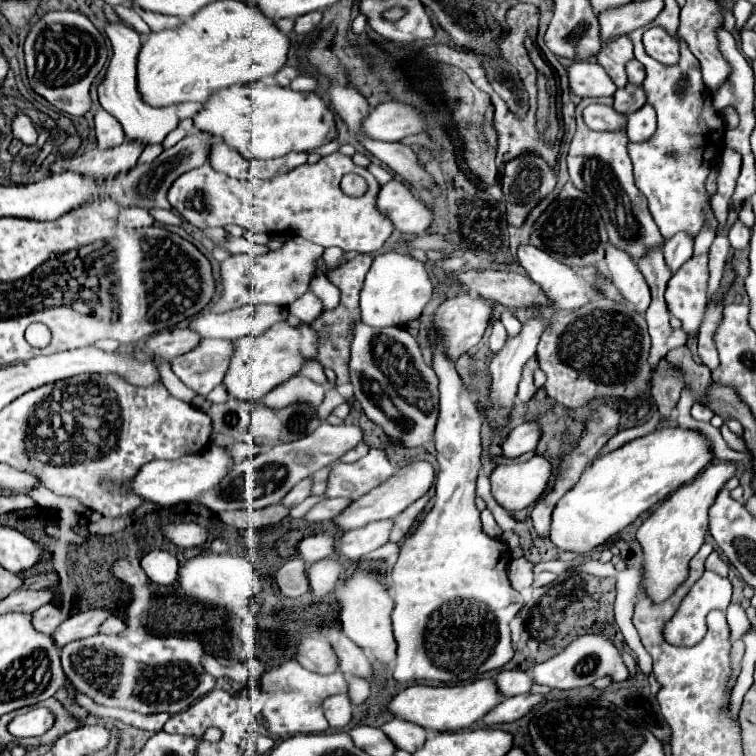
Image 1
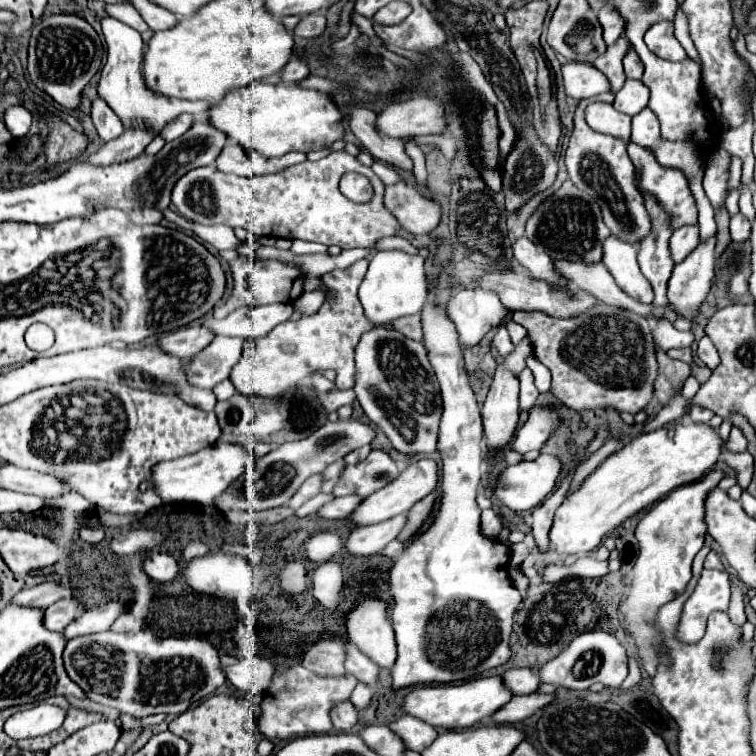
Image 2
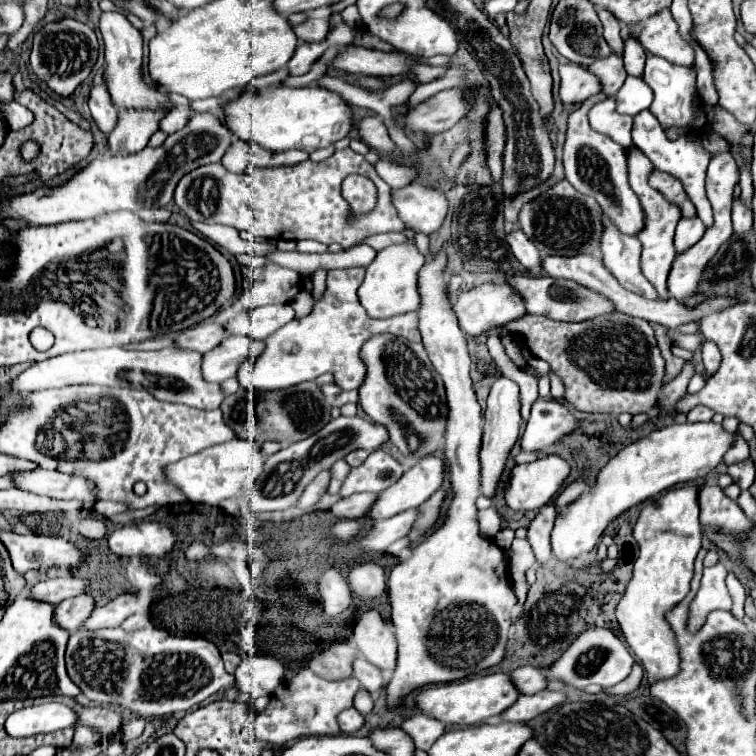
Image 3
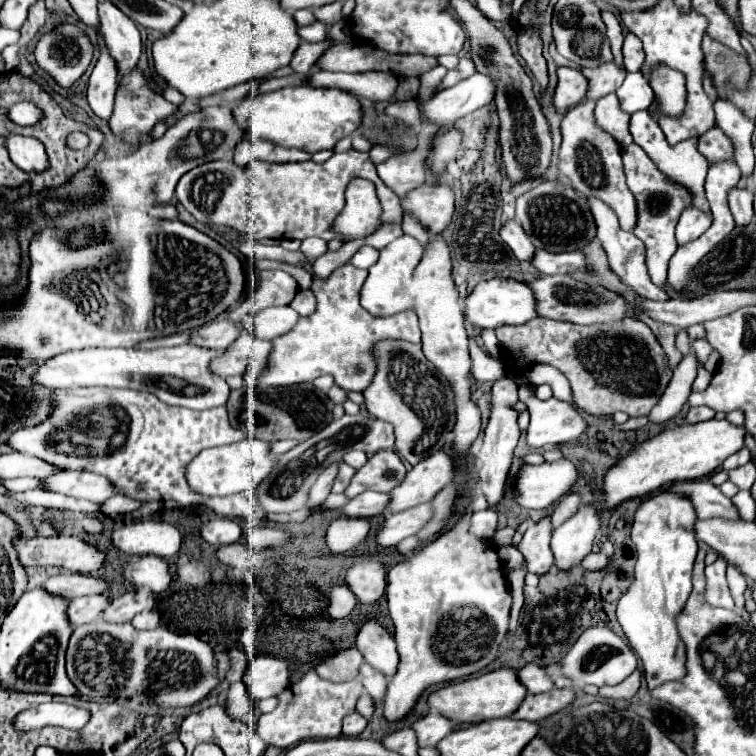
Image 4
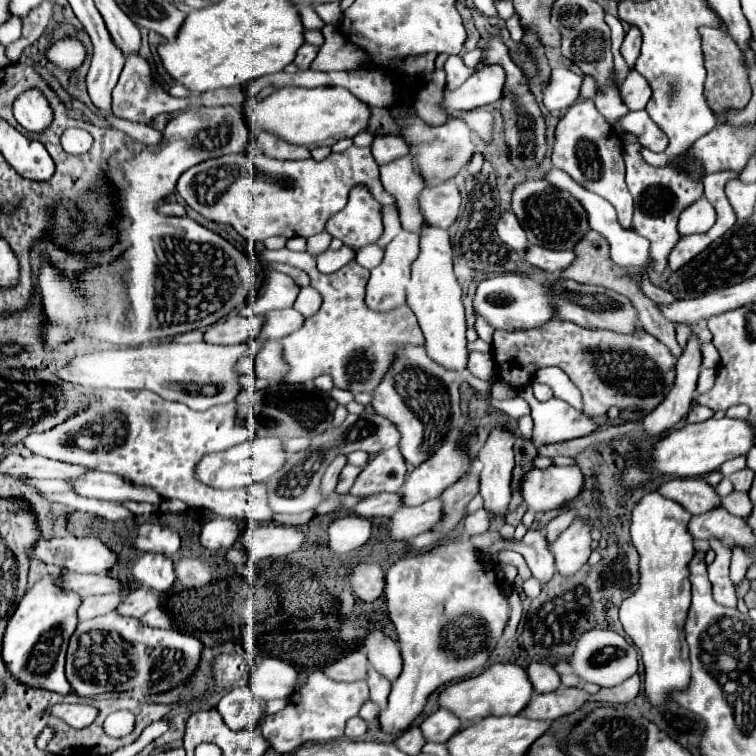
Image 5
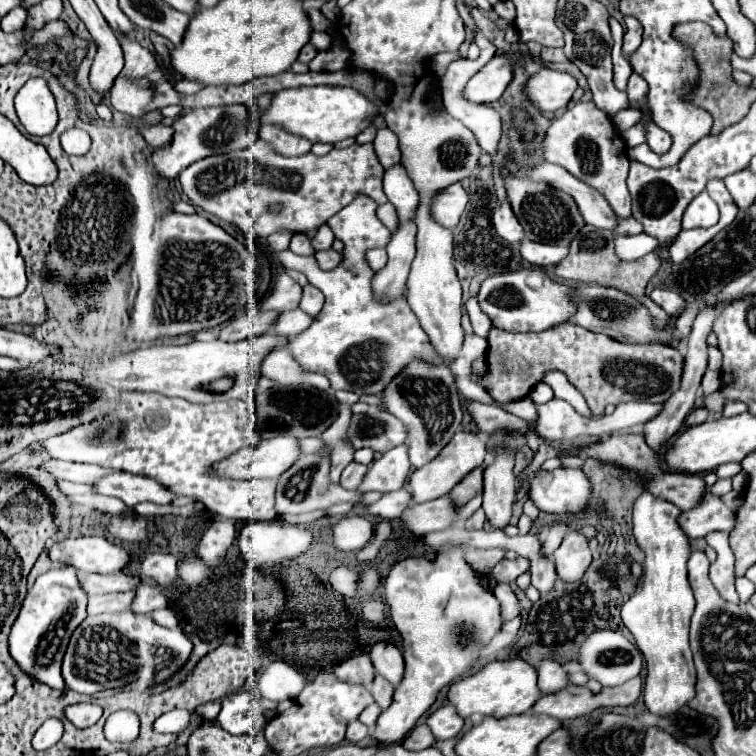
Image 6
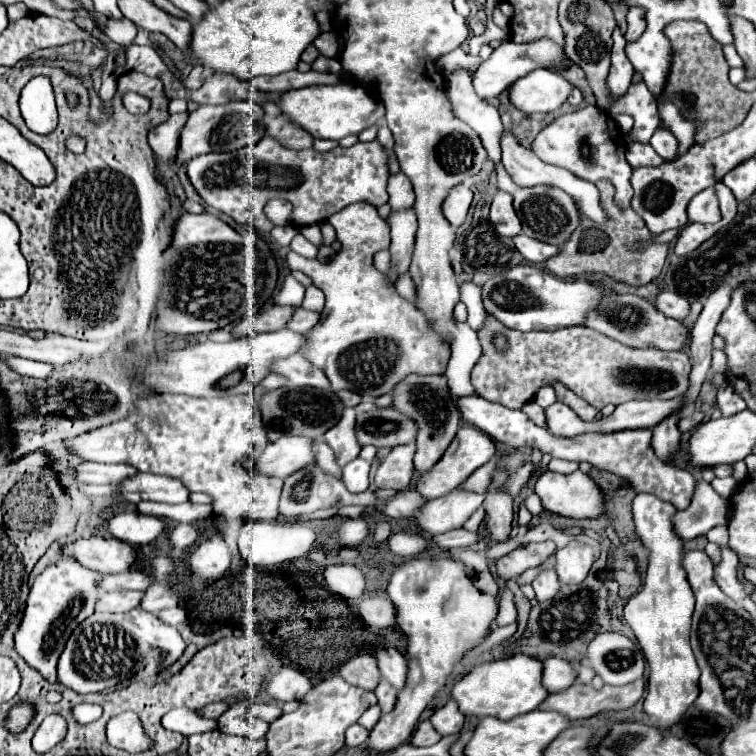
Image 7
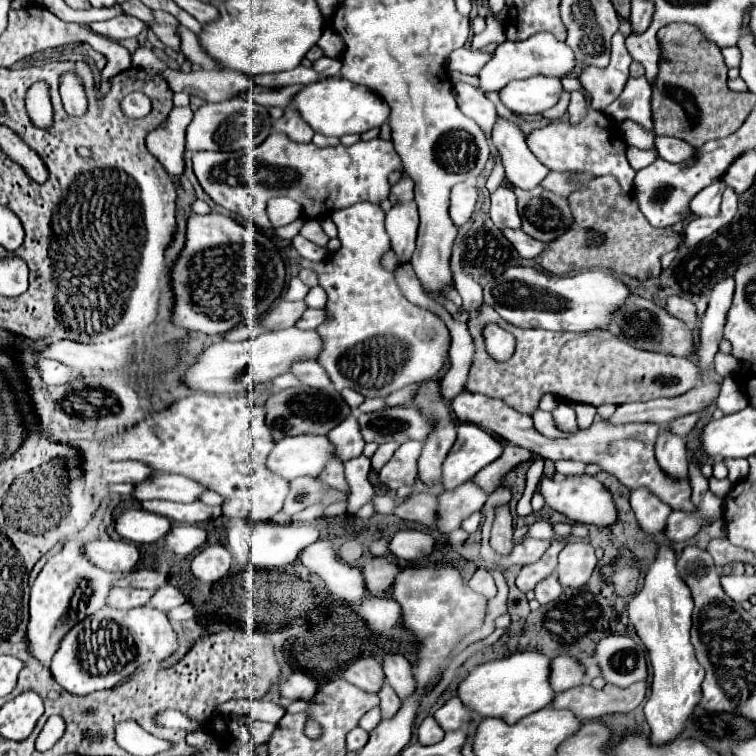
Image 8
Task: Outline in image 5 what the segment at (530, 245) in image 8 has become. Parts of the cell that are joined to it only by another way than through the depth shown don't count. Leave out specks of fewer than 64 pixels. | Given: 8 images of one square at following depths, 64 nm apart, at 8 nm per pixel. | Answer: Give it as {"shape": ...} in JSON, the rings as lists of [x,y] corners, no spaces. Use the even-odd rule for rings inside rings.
{"shape":[[[532,244],[524,252],[524,260],[546,272],[560,272],[572,262],[572,250],[548,250]]]}

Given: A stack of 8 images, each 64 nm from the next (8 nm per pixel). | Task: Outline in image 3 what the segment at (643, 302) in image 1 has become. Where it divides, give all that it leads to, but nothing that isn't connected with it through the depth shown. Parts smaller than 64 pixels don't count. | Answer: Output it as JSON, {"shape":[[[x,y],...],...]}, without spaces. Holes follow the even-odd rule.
{"shape":[[[602,214],[602,238],[600,248],[604,252],[604,266],[614,274],[614,278],[630,292],[640,294],[644,298],[656,300],[656,288],[644,278],[640,270],[640,254],[642,244],[636,236],[622,234],[614,222]]]}

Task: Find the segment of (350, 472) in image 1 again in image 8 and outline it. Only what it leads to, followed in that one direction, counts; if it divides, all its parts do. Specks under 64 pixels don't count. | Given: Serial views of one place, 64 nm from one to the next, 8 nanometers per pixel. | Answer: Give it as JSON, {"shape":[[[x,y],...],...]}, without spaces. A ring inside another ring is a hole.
{"shape":[[[406,442],[402,444],[394,456],[390,458],[390,462],[378,472],[380,480],[390,488],[390,490],[398,490],[402,486],[412,486],[418,474],[416,462],[418,456],[422,452],[422,442]]]}

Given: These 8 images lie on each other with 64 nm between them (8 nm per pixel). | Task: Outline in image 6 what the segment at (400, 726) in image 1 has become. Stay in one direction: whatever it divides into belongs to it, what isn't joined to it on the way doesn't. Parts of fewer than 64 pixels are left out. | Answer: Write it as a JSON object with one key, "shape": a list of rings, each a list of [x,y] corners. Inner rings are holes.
{"shape":[[[444,704],[432,716],[428,716],[426,724],[430,726],[436,740],[448,740],[448,738],[456,738],[462,732],[464,718],[458,716],[458,712],[452,704]]]}

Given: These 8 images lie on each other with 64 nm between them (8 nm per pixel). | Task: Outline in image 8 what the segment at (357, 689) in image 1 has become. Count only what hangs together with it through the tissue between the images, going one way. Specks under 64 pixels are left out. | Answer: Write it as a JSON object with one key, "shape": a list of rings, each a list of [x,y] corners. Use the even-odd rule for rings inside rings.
{"shape":[[[374,708],[374,710],[370,710],[370,712],[366,712],[364,716],[362,716],[362,720],[360,720],[360,726],[364,728],[364,730],[374,730],[378,724],[380,724],[380,720],[382,720],[382,716],[380,716],[380,710],[378,708]]]}

